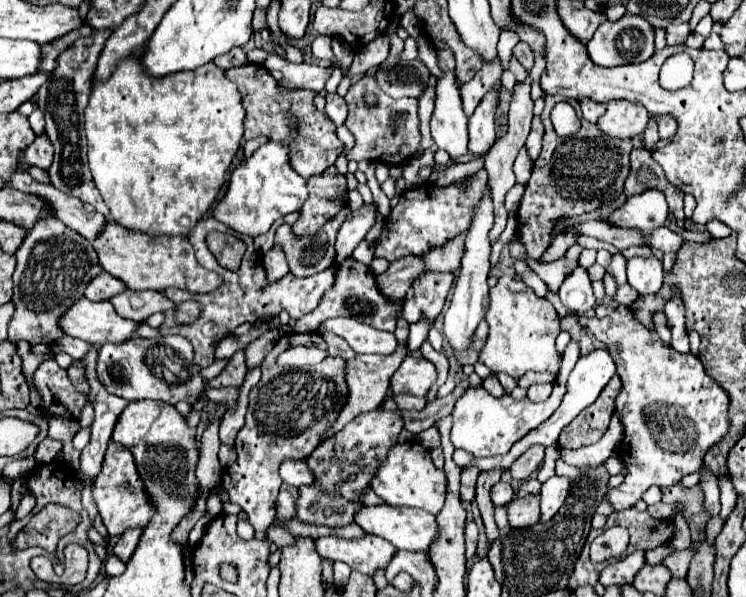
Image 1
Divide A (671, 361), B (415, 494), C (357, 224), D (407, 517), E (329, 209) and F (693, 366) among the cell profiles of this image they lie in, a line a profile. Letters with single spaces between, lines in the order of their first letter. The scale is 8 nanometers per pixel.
A F
B
C
D
E

